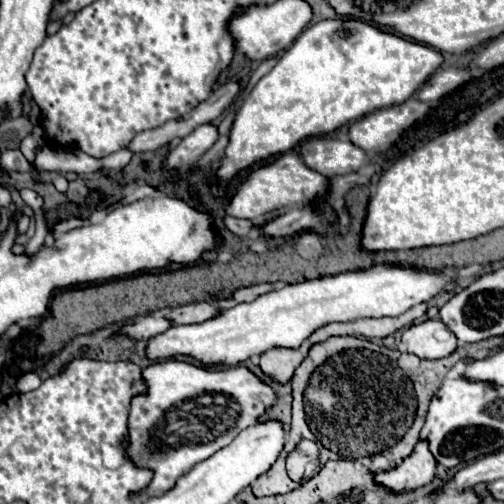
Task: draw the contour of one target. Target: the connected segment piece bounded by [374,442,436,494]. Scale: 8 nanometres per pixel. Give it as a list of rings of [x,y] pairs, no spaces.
[[[418,442],[414,452],[400,466],[386,472],[378,472],[374,476],[374,482],[378,486],[388,488],[394,494],[400,494],[426,486],[428,482],[432,482],[434,472],[436,460],[428,450],[428,442]]]

